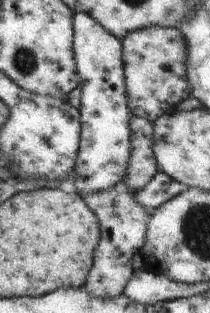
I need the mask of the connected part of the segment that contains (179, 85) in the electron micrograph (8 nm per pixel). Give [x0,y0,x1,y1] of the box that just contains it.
[121,26,190,121]

